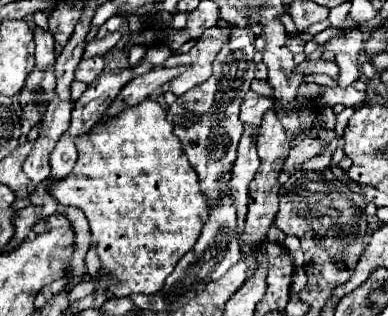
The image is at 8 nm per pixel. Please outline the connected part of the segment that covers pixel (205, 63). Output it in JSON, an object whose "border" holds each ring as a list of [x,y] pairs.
{"border":[[[214,38],[214,42],[200,42],[200,44],[196,44],[196,48],[190,50],[188,54],[172,54],[166,60],[168,68],[172,68],[172,66],[186,66],[186,72],[170,82],[172,92],[176,96],[182,96],[188,88],[208,80],[210,72],[212,72],[212,62],[214,62],[218,50],[220,50],[220,46],[218,46],[218,40]]]}

